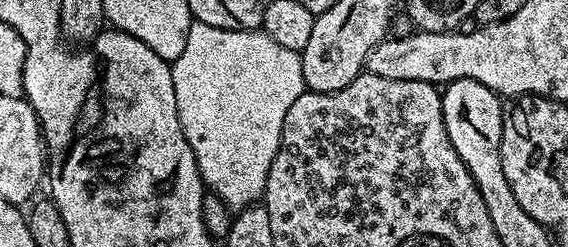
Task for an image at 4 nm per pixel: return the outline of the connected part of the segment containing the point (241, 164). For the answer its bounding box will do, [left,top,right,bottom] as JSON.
[171,21,306,211]

